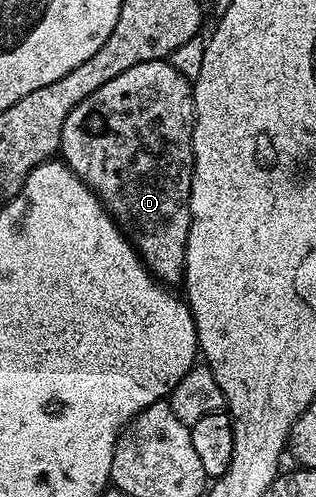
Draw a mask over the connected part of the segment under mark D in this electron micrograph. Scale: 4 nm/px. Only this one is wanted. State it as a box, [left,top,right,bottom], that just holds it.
[59,60,193,286]

